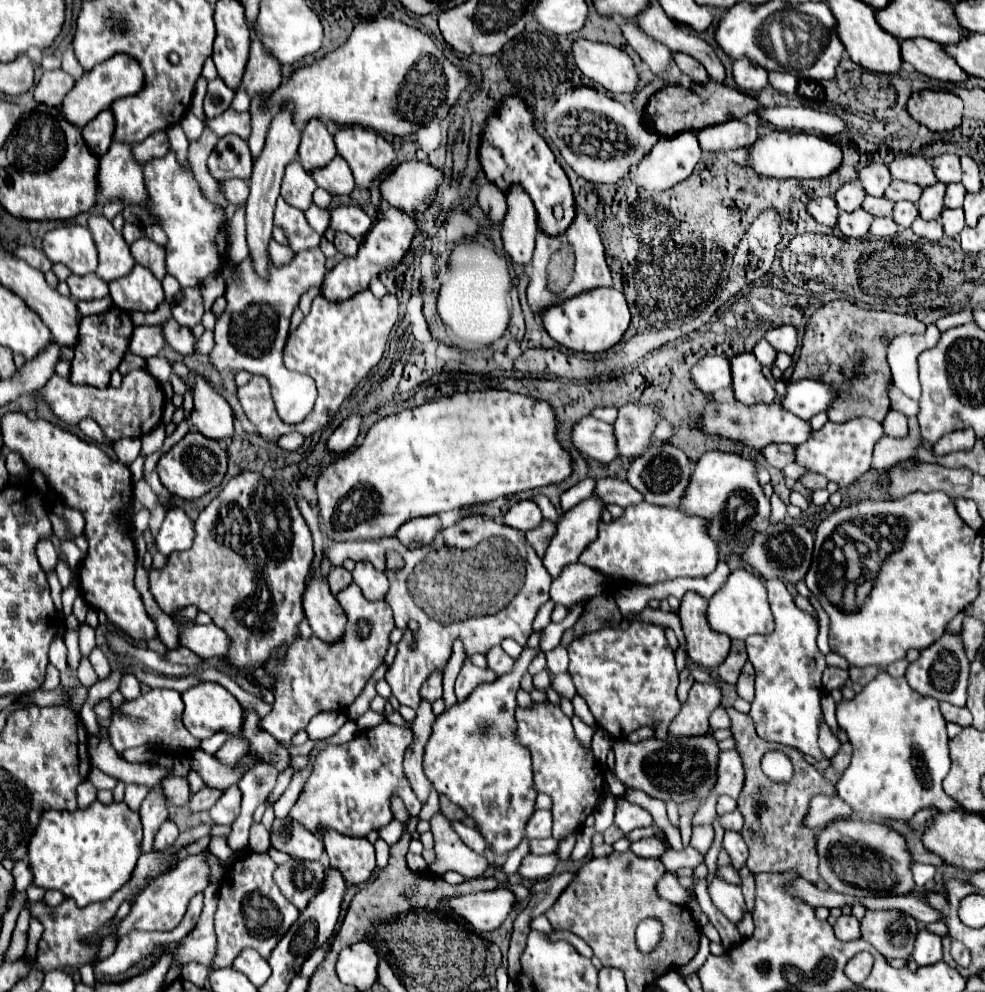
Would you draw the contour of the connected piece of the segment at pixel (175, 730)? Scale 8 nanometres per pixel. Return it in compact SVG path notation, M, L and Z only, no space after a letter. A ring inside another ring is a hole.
M154 688L148 694L138 696L136 700L122 702L116 712L112 714L112 724L108 726L108 736L116 752L124 752L126 748L134 746L152 746L158 744L162 736L170 736L170 722L172 720L172 752L178 756L182 750L200 750L200 740L192 738L190 732L182 724L182 698L180 692L168 688Z

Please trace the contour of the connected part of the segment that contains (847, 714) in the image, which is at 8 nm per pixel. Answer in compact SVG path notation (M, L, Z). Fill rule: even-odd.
M880 670L878 676L862 688L850 702L840 702L836 706L836 720L840 728L846 732L848 742L852 744L852 764L844 770L842 780L836 790L842 800L846 800L860 820L884 822L884 818L892 820L910 820L922 808L936 810L964 810L956 800L952 800L942 790L942 778L950 770L948 758L948 736L946 722L940 714L938 700L928 696L920 696L912 688L908 688L906 678L892 678L886 670Z

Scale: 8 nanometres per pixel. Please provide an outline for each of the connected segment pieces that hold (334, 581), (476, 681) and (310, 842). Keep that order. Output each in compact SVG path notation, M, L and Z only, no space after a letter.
M332 568L330 574L328 574L328 586L330 586L330 592L332 594L338 594L340 590L344 590L346 586L350 586L352 582L352 576L346 568Z
M466 660L466 662L464 662L464 668L460 670L460 674L458 674L458 678L456 678L456 688L454 688L456 698L458 698L458 700L466 700L468 694L470 694L476 686L480 686L480 684L484 684L484 682L492 682L492 680L496 680L496 676L494 676L492 670L476 668L474 664L470 664L470 660Z
M274 820L272 832L270 832L270 846L290 854L296 860L320 860L324 856L324 844L322 840L308 832L302 824L296 824L296 820Z

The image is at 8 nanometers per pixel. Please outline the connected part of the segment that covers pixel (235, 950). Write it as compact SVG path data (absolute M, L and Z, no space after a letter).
M248 852L230 866L218 890L218 910L214 916L214 930L218 944L216 944L216 956L210 964L212 970L232 966L234 958L244 948L254 948L264 958L268 958L274 946L298 918L298 910L290 904L290 900L284 900L282 892L272 880L274 868L276 864L270 860L266 852L264 854Z

